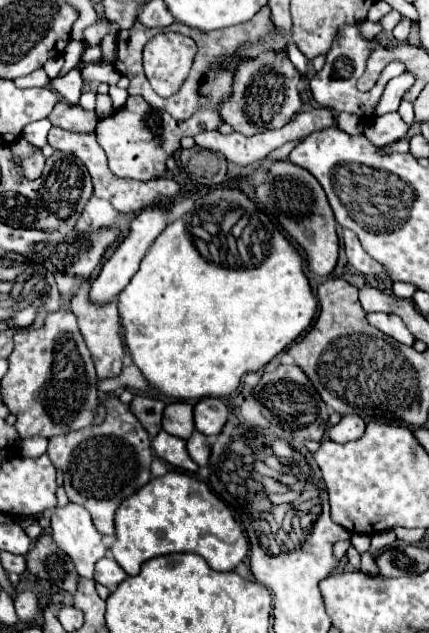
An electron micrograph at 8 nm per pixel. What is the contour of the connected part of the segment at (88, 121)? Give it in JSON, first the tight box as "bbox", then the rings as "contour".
{"bbox":[48,101,96,133],"contour":[[[58,101],[54,105],[48,119],[54,127],[68,129],[72,133],[92,133],[94,125],[96,125],[94,113],[84,113],[82,107],[68,105],[68,103],[62,103],[62,101]]]}

